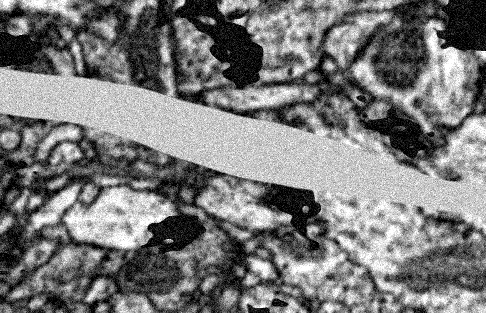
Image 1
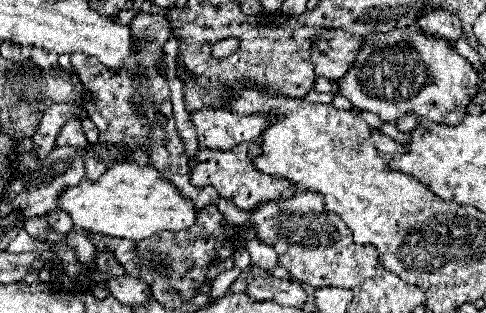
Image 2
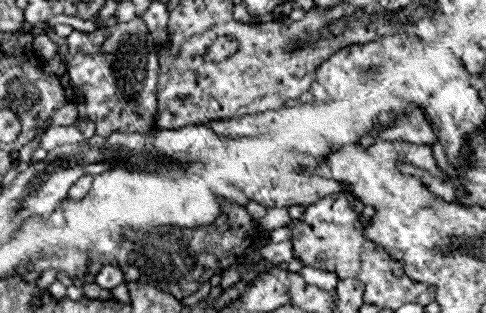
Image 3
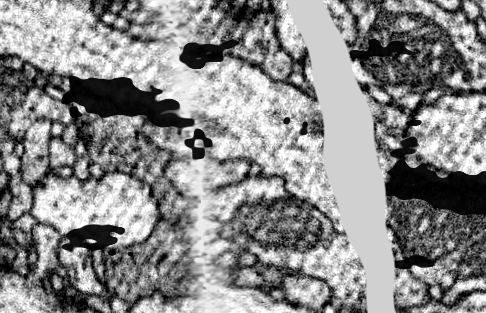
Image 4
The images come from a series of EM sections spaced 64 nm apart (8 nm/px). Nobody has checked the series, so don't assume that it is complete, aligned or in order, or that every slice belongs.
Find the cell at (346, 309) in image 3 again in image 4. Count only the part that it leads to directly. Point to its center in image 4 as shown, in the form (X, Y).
(305, 291)

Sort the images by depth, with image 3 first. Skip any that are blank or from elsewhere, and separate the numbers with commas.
3, 1, 2, 4

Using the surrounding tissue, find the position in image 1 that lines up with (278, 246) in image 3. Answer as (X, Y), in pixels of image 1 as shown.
(266, 264)

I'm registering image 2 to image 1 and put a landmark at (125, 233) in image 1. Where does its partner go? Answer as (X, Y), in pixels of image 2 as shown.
(128, 218)

